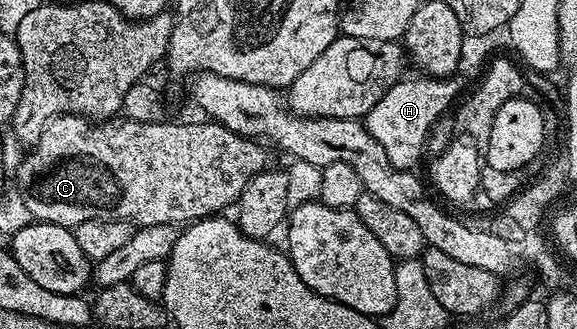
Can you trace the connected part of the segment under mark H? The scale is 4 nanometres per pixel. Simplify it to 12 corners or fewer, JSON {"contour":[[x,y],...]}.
{"contour":[[458,77],[396,82],[365,115],[398,170],[415,168]]}

